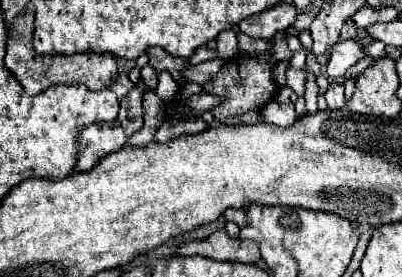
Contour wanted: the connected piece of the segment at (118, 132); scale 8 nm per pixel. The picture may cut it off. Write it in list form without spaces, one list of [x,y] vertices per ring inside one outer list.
[[[140,87],[130,89],[128,95],[120,101],[120,111],[118,111],[118,117],[114,121],[100,121],[100,123],[92,123],[92,125],[86,125],[84,129],[80,129],[80,133],[78,133],[78,163],[74,167],[76,173],[90,171],[104,155],[122,149],[126,145],[128,137],[142,129],[142,125],[144,125],[142,95],[144,95],[144,91]]]

